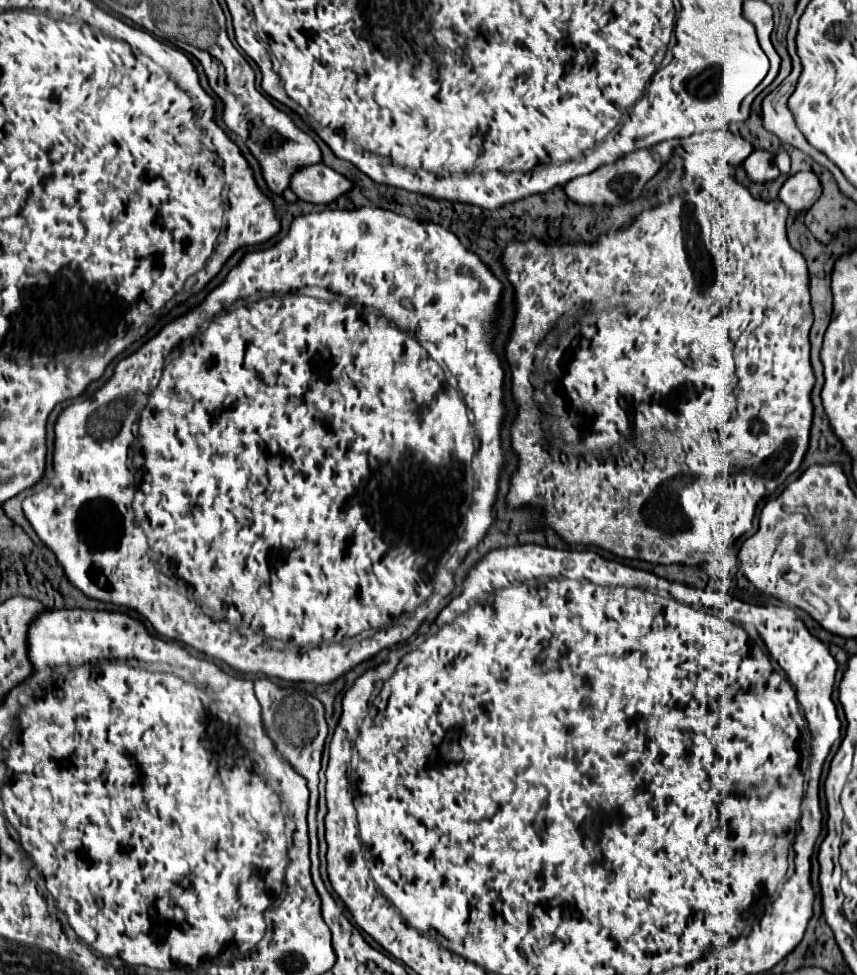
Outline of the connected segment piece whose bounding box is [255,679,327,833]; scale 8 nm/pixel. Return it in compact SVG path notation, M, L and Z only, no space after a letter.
M257 679L255 681L255 695L263 707L263 723L267 727L269 737L273 739L275 747L283 753L283 757L293 765L297 773L307 779L311 789L309 799L309 833L317 833L317 799L319 799L319 769L321 769L321 753L327 737L327 723L325 723L325 709L319 699L303 689L285 689L273 683L271 679Z

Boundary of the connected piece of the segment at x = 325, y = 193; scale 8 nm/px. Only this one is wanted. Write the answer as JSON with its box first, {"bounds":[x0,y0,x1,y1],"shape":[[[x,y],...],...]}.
{"bounds":[291,163,353,203],"shape":[[[325,163],[299,169],[291,179],[291,189],[309,203],[331,203],[353,189],[353,183]]]}

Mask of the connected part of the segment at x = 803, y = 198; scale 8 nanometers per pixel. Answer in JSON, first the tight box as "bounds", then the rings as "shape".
{"bounds":[779,171,821,211],"shape":[[[799,171],[791,175],[779,191],[779,199],[793,211],[811,209],[811,205],[821,197],[819,177],[813,171]]]}

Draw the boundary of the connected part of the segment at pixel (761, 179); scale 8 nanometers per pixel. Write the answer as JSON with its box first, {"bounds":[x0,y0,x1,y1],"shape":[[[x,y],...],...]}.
{"bounds":[743,149,781,183],"shape":[[[763,149],[753,151],[743,161],[743,167],[745,167],[749,179],[755,183],[767,183],[767,181],[773,181],[781,175],[777,165],[775,165],[775,155],[769,151],[763,151]]]}

